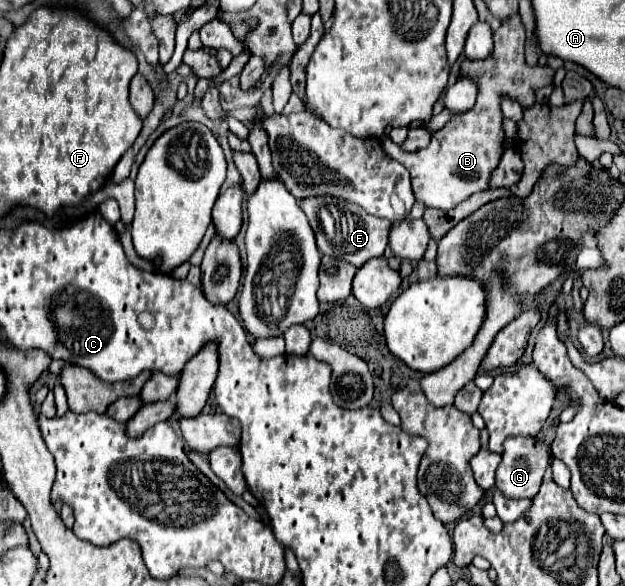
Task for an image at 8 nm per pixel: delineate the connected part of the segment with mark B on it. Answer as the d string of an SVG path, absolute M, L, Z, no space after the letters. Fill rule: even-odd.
M512 16L504 22L494 34L494 52L482 62L466 60L462 64L460 76L470 74L478 80L478 100L470 112L454 116L444 128L432 134L432 140L426 148L416 152L404 152L388 136L382 136L382 146L390 158L406 166L412 176L412 190L418 202L438 210L450 210L456 204L464 202L476 192L488 188L490 172L498 166L502 156L502 112L500 96L510 94L524 108L532 106L536 100L536 90L554 84L554 70L550 66L528 66L524 58L524 26L520 16Z

